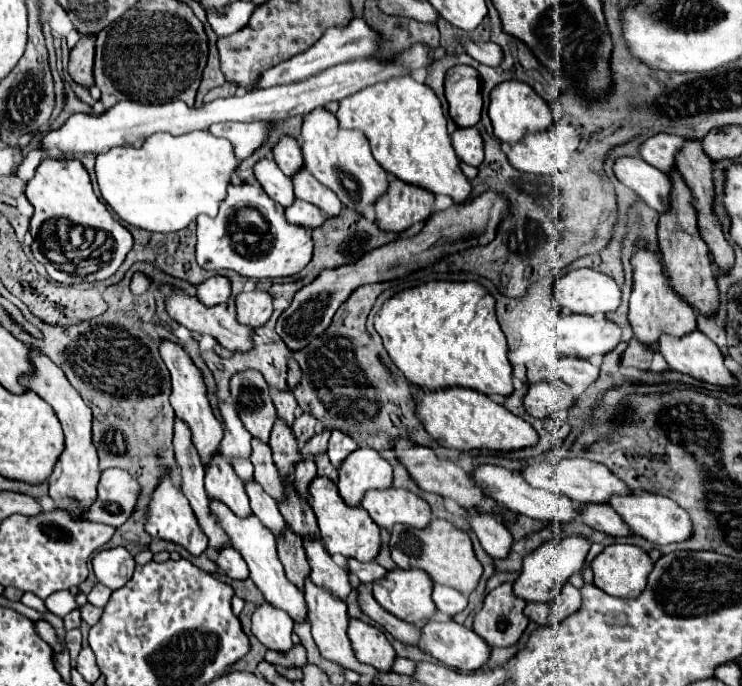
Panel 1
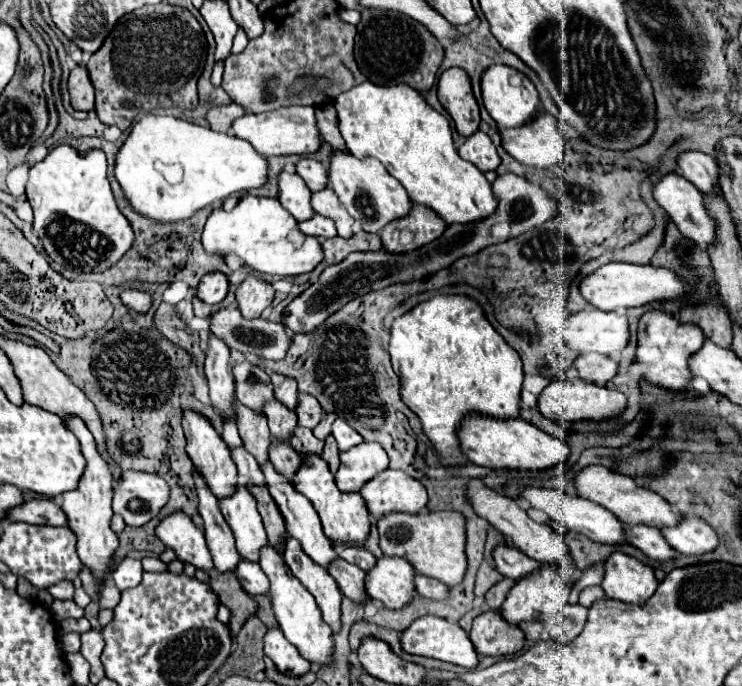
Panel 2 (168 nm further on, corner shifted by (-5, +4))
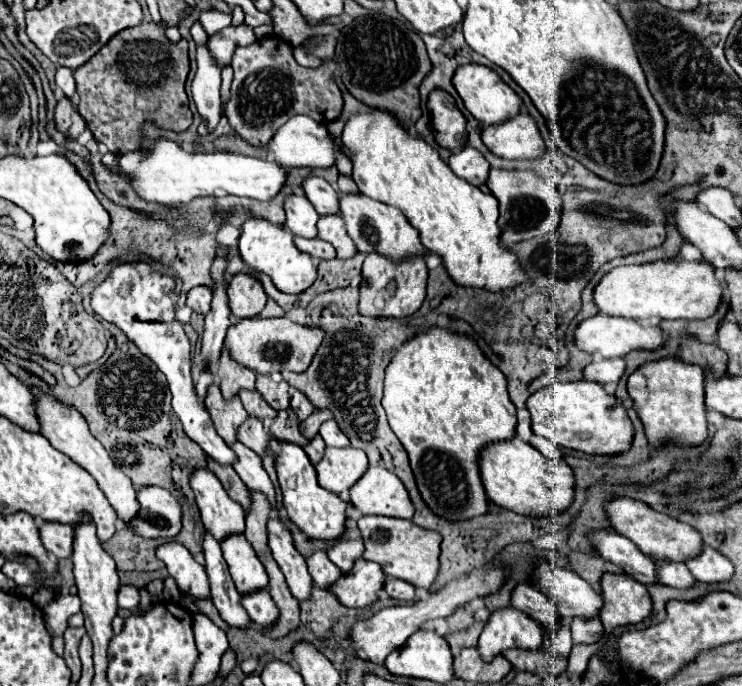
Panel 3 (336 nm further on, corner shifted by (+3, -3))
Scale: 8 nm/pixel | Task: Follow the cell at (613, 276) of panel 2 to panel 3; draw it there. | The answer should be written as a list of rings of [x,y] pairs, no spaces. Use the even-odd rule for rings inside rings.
[[[658,260],[650,264],[618,266],[608,272],[594,290],[594,302],[600,312],[622,318],[710,318],[722,300],[722,286],[714,274],[714,266],[706,260]]]

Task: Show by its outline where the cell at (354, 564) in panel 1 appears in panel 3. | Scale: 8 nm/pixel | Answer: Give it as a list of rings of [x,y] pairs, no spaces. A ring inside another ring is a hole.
[[[340,538],[340,540],[336,540],[334,546],[328,548],[328,558],[346,574],[346,572],[350,572],[354,560],[362,556],[362,552],[364,552],[362,540]]]

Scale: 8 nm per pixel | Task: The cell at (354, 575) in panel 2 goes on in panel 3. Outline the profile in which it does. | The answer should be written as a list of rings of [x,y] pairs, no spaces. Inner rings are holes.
[[[316,550],[314,554],[310,554],[306,558],[306,564],[308,564],[308,572],[310,572],[310,576],[318,588],[330,590],[330,586],[342,576],[340,568],[336,568],[330,562],[330,558],[326,556],[324,550]]]

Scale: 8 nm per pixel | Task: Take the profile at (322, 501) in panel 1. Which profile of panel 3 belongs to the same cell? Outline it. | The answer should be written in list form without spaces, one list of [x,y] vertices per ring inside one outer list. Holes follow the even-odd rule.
[[[280,442],[280,450],[272,452],[272,458],[278,474],[278,484],[282,490],[282,504],[288,512],[288,518],[310,538],[318,538],[318,540],[340,538],[346,522],[346,502],[318,484],[316,468],[308,460],[302,446],[292,442]]]

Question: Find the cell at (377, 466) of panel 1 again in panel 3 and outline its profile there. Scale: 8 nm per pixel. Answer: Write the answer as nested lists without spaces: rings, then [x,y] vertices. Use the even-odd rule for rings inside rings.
[[[352,446],[326,448],[320,464],[316,464],[318,482],[322,488],[342,494],[348,492],[368,468],[368,456]]]

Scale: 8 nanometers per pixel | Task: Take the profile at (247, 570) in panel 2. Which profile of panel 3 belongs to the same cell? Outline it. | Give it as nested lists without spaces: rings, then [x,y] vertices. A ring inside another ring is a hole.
[[[258,590],[242,596],[242,606],[246,608],[250,620],[260,628],[272,628],[274,620],[278,620],[280,616],[280,610],[276,608],[276,604],[272,602],[266,590]]]

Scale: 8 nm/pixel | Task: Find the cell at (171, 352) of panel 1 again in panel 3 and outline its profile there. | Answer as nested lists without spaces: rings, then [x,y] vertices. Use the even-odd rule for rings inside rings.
[[[196,470],[190,486],[196,494],[202,522],[218,542],[244,532],[244,508],[228,498],[220,480],[210,470]]]

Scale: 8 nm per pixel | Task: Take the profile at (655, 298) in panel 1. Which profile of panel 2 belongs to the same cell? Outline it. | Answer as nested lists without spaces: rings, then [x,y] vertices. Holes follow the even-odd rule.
[[[650,309],[640,317],[638,323],[638,349],[636,349],[636,361],[646,365],[644,377],[660,387],[666,389],[684,389],[690,371],[688,371],[688,357],[698,351],[704,343],[704,333],[696,329],[696,325],[684,325],[680,323],[672,313]]]

